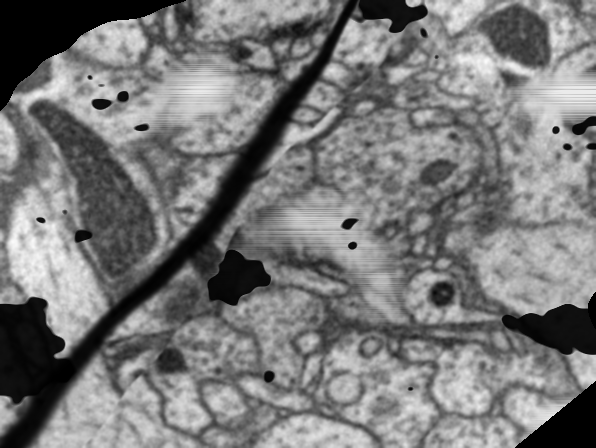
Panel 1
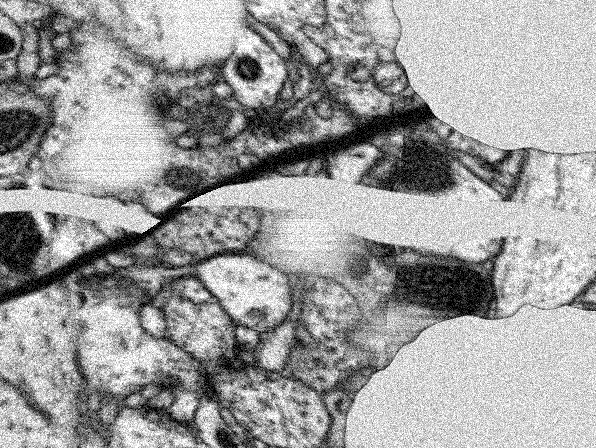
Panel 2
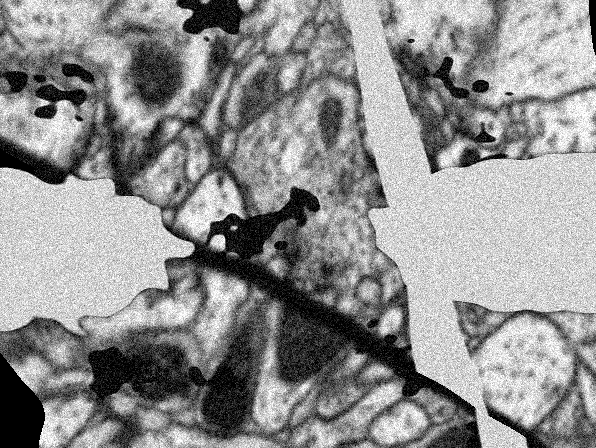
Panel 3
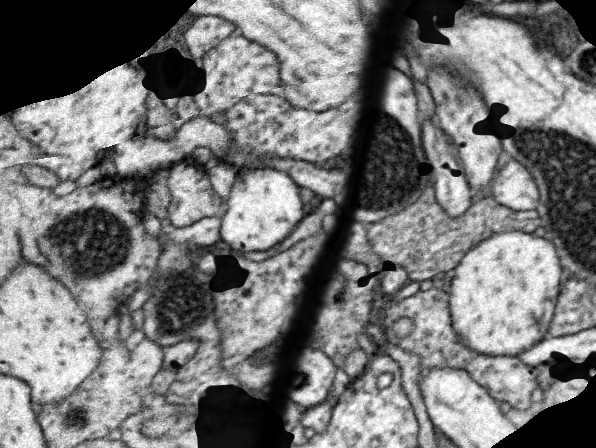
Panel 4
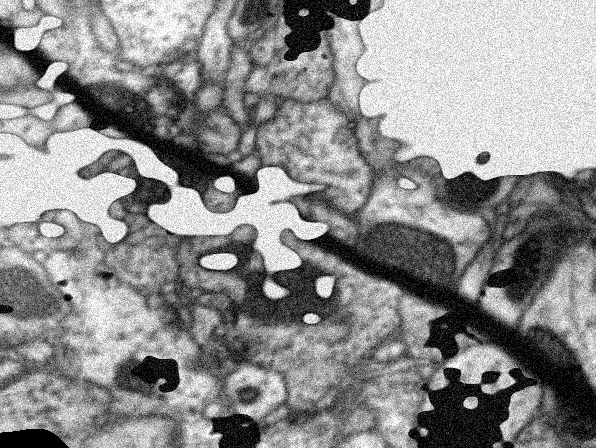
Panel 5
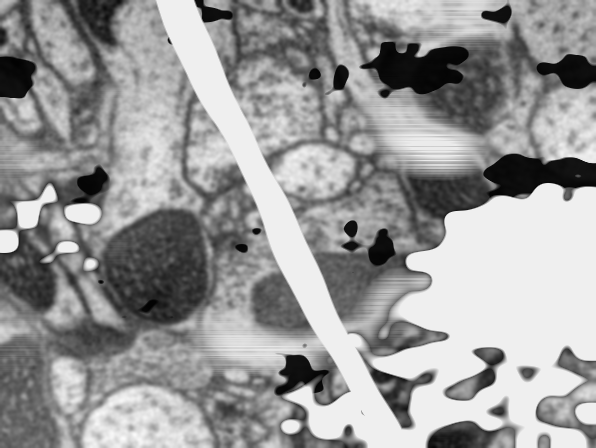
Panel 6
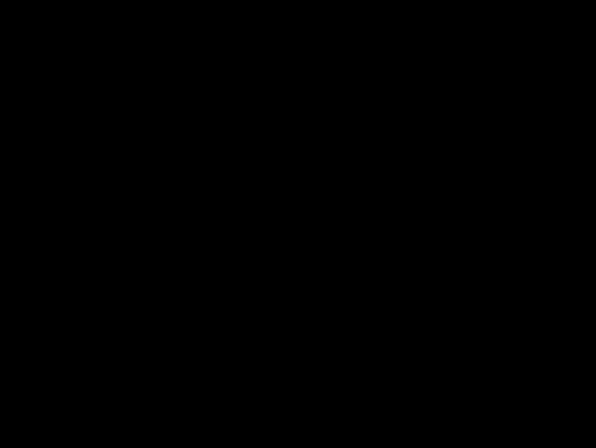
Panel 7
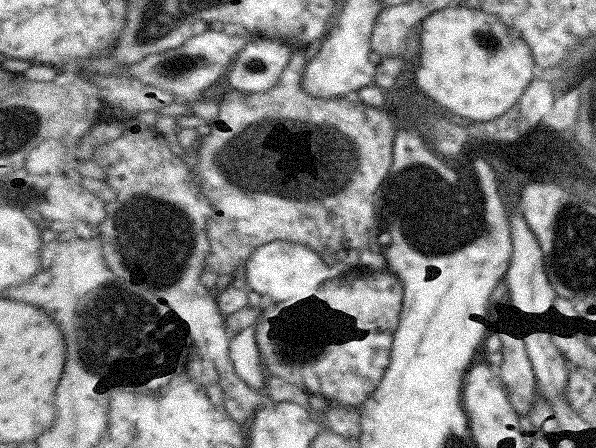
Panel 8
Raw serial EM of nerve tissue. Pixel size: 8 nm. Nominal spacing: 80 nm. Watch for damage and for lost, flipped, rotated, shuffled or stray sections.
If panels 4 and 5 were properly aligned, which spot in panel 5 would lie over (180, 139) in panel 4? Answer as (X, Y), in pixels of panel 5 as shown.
(240, 83)

